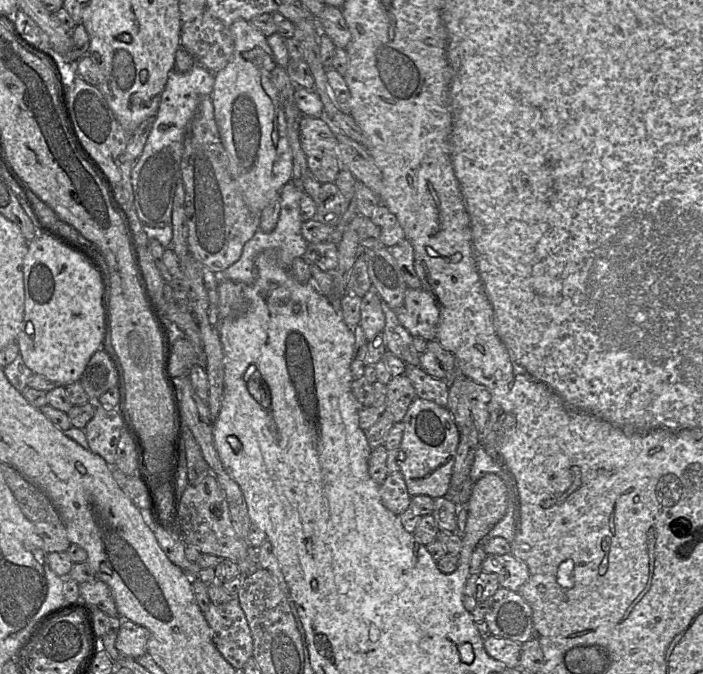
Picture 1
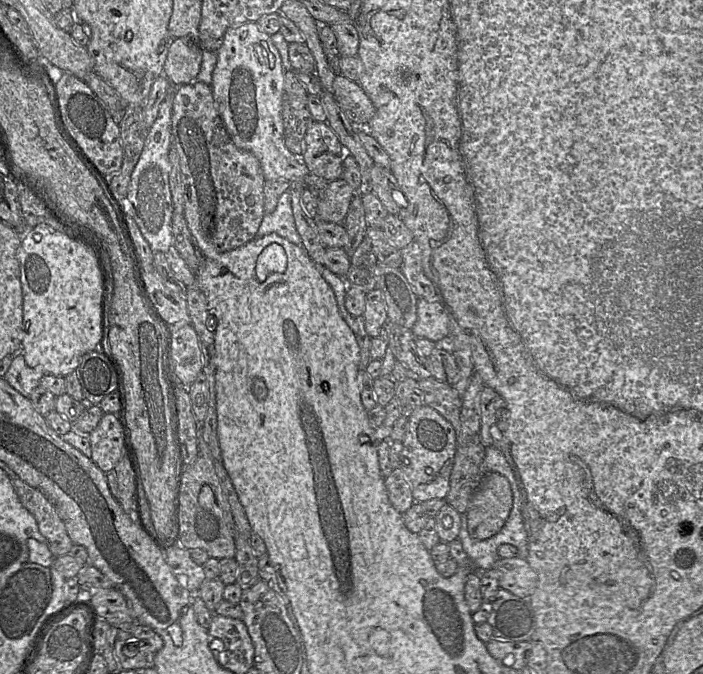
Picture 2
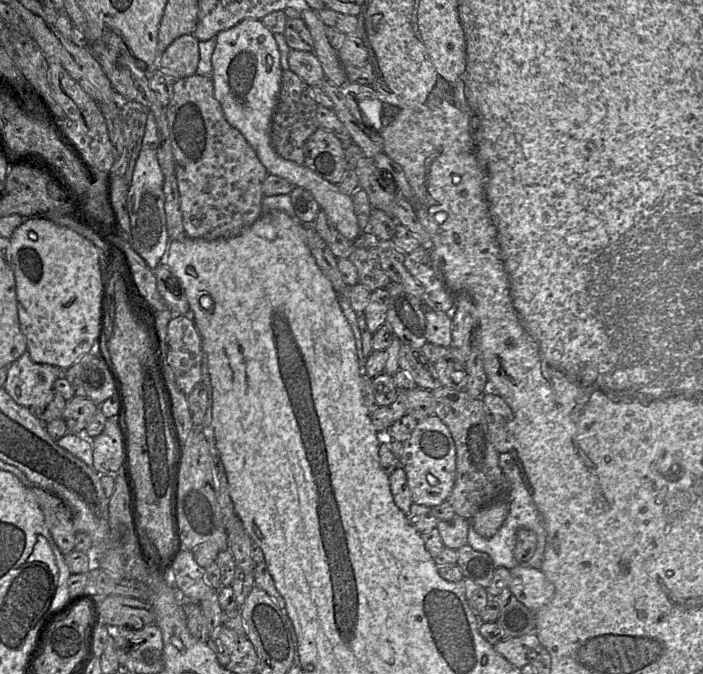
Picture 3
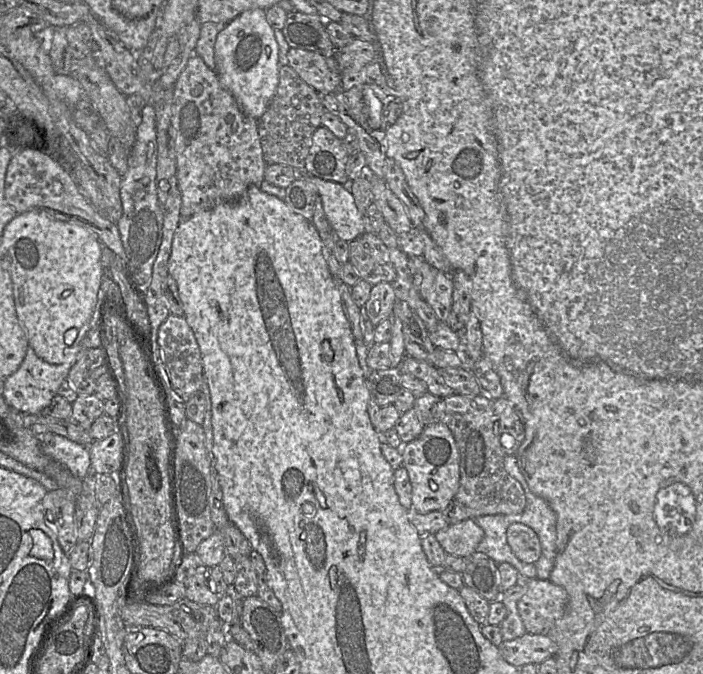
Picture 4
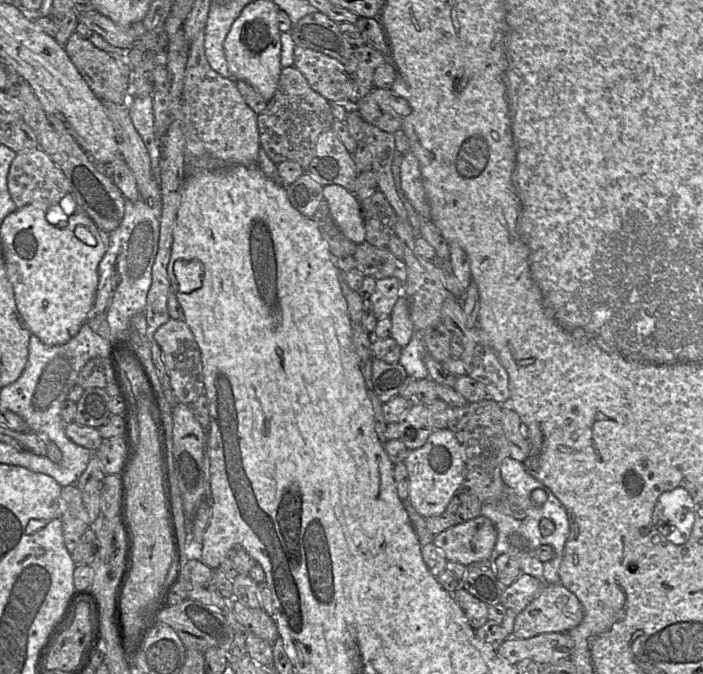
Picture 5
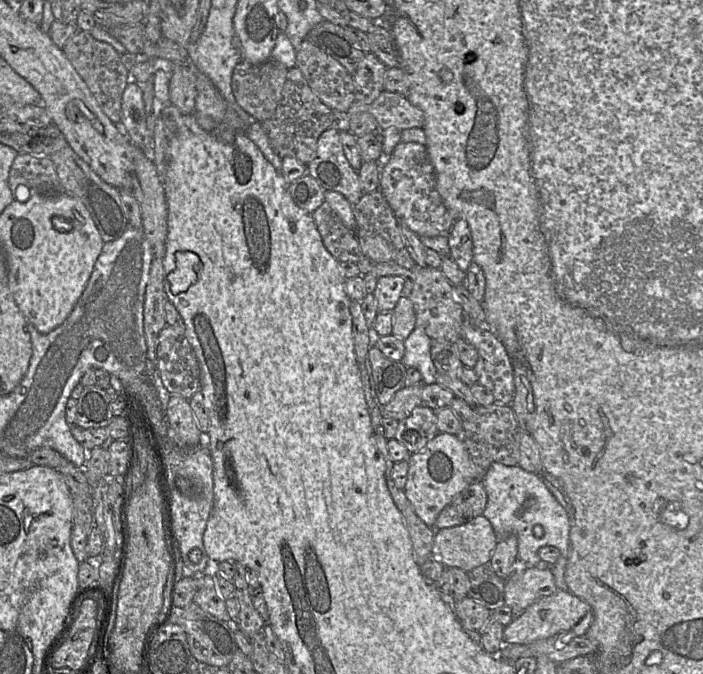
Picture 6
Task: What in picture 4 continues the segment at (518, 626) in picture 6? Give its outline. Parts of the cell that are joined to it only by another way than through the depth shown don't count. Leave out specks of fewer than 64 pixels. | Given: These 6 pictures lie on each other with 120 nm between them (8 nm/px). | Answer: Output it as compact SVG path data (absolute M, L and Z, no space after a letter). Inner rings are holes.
M538 578L522 580L525 593L517 603L525 630L530 634L547 635L565 613L568 594L563 587Z

